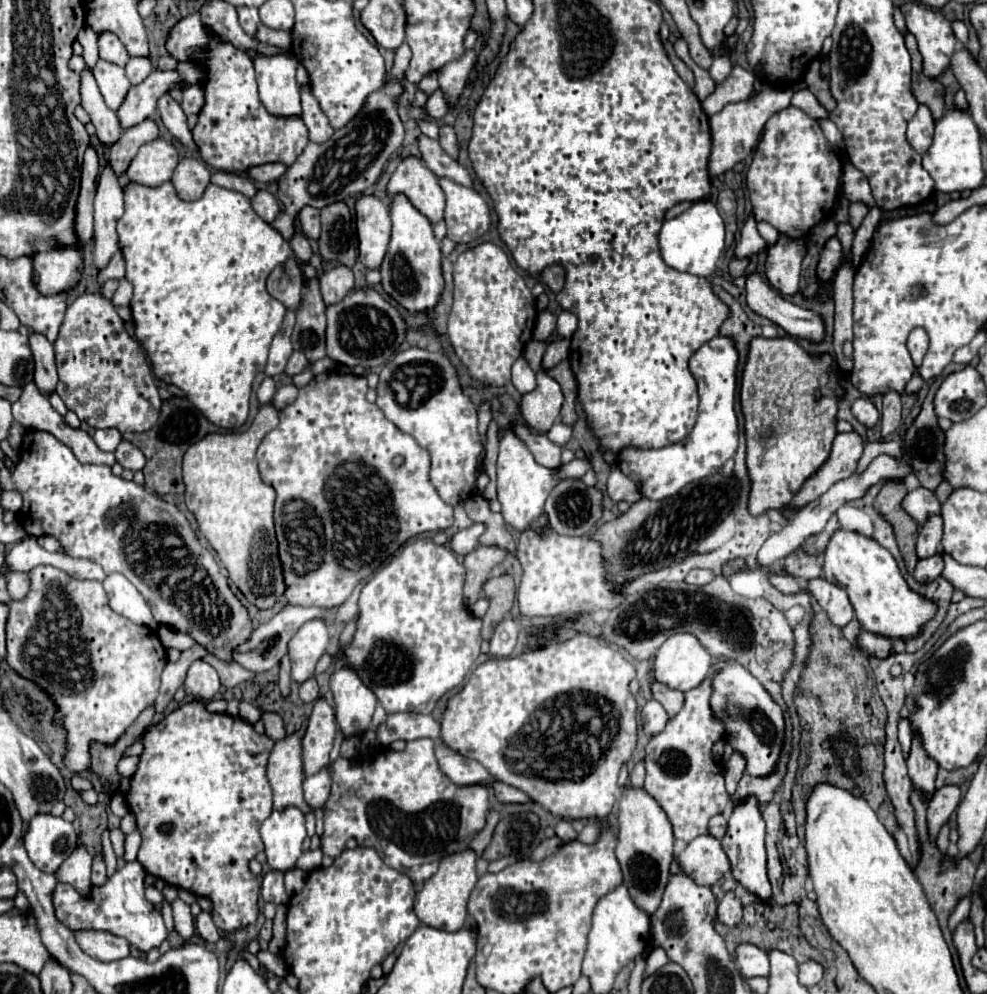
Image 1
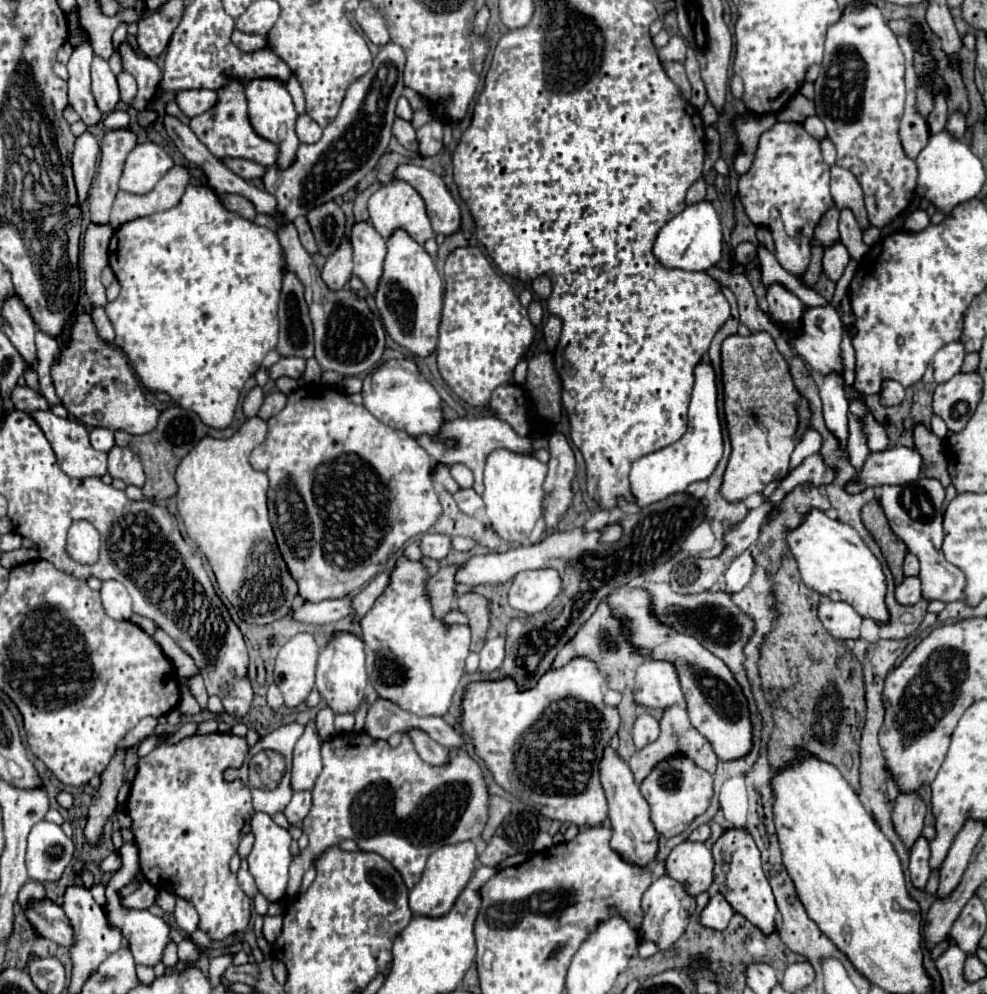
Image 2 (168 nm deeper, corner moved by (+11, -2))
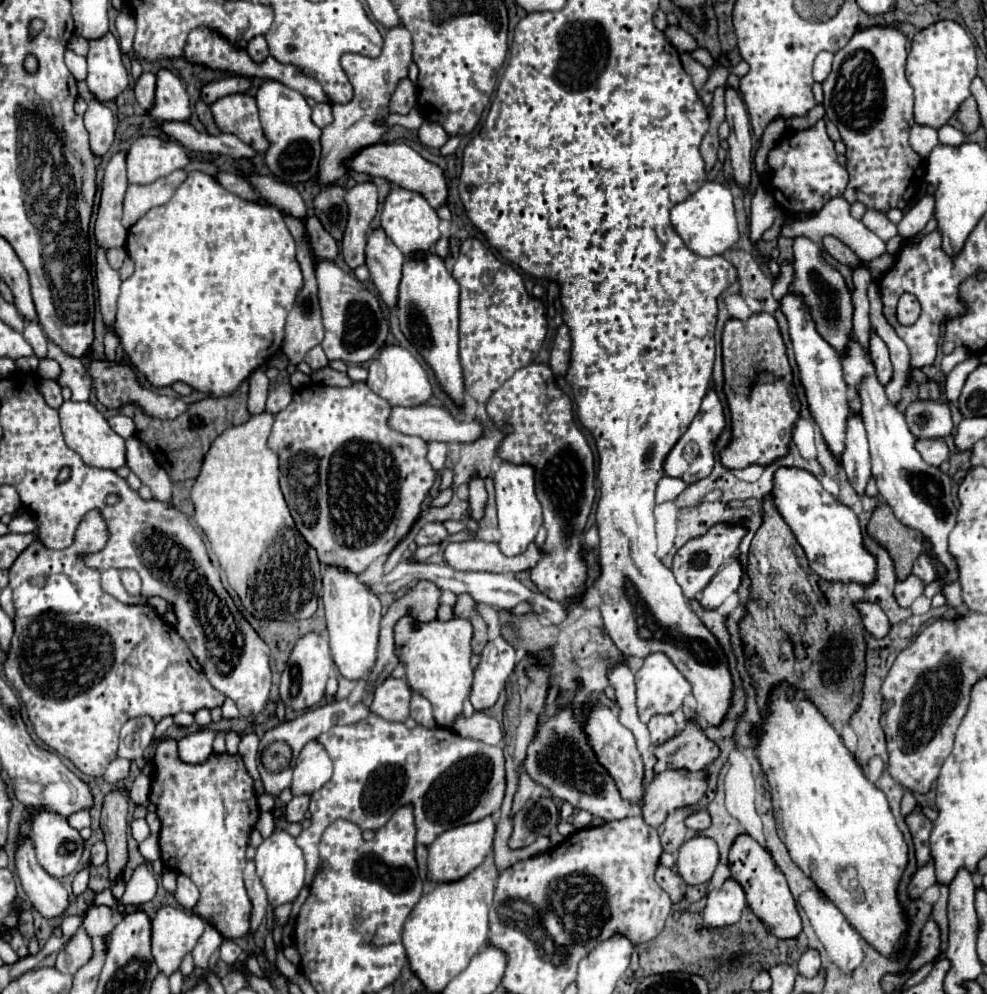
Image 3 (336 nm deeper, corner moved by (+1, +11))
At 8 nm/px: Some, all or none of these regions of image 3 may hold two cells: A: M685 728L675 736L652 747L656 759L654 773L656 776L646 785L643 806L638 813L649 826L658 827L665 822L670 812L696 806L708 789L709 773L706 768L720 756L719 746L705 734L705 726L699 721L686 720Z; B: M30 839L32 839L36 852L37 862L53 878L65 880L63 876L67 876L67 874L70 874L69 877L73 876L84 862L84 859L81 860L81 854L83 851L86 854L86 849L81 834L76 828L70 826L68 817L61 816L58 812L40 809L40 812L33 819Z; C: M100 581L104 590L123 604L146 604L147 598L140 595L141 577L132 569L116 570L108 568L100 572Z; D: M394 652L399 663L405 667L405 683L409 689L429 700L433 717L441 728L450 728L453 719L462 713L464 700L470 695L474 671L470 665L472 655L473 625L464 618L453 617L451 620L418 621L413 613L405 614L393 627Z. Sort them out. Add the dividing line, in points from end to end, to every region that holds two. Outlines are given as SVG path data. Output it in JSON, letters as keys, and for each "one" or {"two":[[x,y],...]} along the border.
{"A":{"two":[[705,769],[692,770],[686,767],[671,766],[656,773]]},"B":"one","C":{"two":[[120,571],[119,578],[124,588],[132,594],[139,595]]},"D":"one"}

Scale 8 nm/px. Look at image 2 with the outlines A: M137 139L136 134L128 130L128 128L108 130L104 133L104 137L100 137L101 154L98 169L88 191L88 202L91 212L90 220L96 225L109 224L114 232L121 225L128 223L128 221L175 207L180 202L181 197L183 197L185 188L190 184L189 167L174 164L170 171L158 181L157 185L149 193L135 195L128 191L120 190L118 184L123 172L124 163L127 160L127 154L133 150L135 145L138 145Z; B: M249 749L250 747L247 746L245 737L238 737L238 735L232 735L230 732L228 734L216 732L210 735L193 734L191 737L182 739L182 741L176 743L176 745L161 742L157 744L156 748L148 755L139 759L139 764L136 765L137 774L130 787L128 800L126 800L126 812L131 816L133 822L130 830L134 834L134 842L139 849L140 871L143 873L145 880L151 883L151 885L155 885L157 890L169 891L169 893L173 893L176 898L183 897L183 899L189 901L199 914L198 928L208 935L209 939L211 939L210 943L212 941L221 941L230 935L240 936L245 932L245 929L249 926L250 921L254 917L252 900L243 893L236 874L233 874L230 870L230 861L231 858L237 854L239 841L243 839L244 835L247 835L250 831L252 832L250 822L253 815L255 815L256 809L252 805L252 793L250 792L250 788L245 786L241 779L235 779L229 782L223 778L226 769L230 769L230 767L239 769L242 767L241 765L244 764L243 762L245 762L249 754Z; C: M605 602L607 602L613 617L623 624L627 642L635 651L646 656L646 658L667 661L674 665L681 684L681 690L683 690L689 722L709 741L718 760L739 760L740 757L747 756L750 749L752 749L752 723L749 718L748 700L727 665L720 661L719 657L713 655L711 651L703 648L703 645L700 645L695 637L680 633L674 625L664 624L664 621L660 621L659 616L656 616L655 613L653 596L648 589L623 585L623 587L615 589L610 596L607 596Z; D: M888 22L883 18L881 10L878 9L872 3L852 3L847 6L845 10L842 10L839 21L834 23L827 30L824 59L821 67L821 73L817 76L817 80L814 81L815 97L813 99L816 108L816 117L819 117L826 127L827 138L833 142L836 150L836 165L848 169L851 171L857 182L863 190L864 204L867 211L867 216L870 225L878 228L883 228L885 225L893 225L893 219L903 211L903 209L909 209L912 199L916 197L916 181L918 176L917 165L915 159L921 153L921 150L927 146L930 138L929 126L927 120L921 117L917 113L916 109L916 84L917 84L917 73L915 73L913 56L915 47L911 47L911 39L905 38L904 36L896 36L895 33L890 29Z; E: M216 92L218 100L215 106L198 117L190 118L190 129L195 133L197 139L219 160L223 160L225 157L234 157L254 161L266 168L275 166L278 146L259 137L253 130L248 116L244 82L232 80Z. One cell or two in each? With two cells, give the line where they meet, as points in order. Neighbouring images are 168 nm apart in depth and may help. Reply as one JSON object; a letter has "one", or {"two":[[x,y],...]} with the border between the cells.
{"A":{"two":[[120,190],[114,196],[109,214],[109,223]]},"B":"one","C":"one","D":{"two":[[898,36],[898,45],[905,62],[905,101],[897,133],[904,152],[914,159]]},"E":"one"}

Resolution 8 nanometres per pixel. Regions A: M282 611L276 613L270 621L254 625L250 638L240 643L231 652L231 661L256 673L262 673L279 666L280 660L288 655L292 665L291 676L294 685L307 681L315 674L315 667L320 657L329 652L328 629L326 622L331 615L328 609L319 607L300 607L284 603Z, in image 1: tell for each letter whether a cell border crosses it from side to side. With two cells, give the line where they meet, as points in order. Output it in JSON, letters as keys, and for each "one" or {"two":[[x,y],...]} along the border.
{"A":{"two":[[327,619],[316,617],[308,620],[289,639],[286,646],[287,654]]}}

